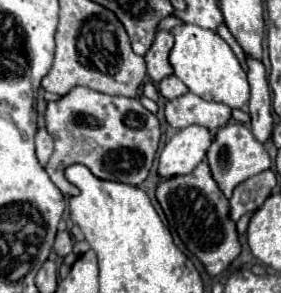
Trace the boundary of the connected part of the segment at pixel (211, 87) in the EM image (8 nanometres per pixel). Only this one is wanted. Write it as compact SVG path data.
M182 23L172 29L172 35L174 35L174 47L170 51L170 65L174 69L174 75L188 87L188 91L206 101L224 103L232 109L242 107L248 101L250 87L246 71L242 69L230 45L216 31Z

